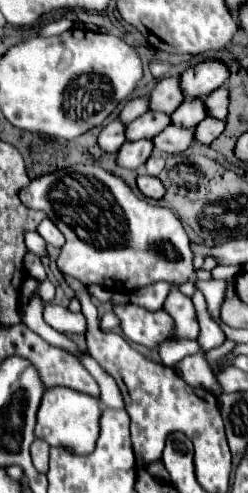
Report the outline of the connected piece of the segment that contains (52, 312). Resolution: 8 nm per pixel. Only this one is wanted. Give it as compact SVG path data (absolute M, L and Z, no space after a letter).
M46 304L43 308L45 322L60 333L86 334L86 318L84 314L74 314L64 306Z

